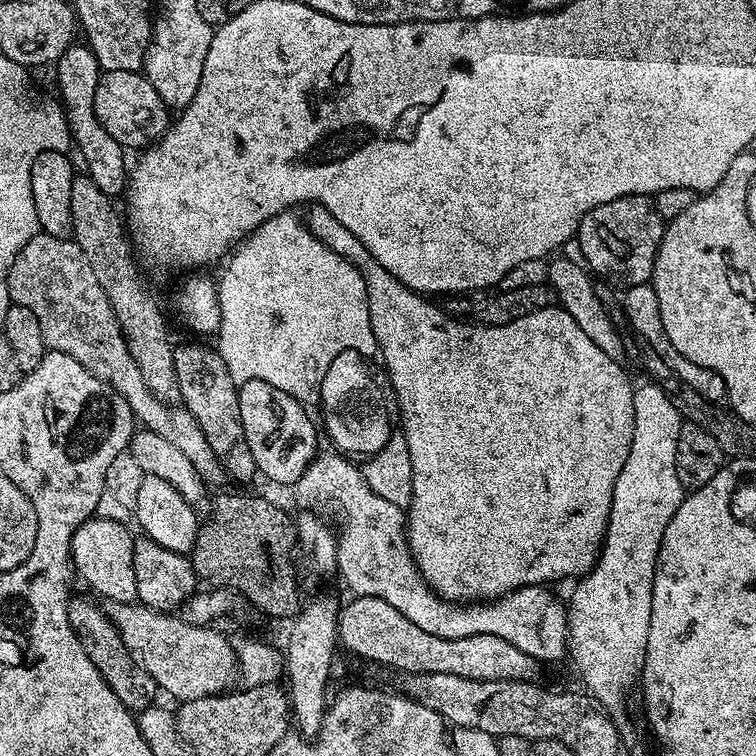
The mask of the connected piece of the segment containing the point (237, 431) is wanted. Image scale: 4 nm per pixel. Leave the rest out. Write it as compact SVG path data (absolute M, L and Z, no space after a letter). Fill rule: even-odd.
M188 342L182 345L179 343L173 349L172 357L181 403L201 426L211 449L221 458L227 475L240 482L255 478L256 463L245 440L247 429L241 424L244 414L240 409L240 388L220 352L215 347Z

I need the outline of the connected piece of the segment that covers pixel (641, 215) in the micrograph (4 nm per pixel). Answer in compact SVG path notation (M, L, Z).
M623 196L614 202L606 202L587 212L580 223L578 241L584 255L583 263L593 273L596 271L600 276L609 276L624 288L647 284L652 279L665 227L666 221L647 196Z

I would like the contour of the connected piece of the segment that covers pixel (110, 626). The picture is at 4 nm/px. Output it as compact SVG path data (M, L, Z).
M76 594L68 601L68 617L72 633L78 638L90 662L94 662L98 674L102 674L106 686L110 686L110 690L118 694L118 702L122 702L122 706L132 709L136 714L153 707L157 703L156 696L158 697L154 678L150 678L150 674L134 659L130 650L126 650L126 642L122 642L107 611L103 607L100 609L90 597Z

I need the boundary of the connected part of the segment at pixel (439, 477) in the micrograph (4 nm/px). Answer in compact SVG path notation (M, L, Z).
M312 204L307 209L306 223L309 230L314 234L314 238L323 241L328 248L334 250L336 254L342 258L346 258L346 262L350 262L364 276L366 282L366 302L370 306L370 326L374 330L374 338L376 339L376 347L378 349L379 359L384 359L382 363L383 371L387 372L388 380L392 384L392 389L396 395L396 401L400 407L399 427L402 429L402 434L406 438L406 446L410 446L410 470L412 471L412 501L408 503L406 509L406 531L408 533L408 549L412 552L412 561L416 563L416 569L422 574L422 578L428 583L428 587L432 591L437 592L444 600L453 602L487 602L496 600L499 596L505 596L507 592L517 592L520 588L529 588L532 584L541 586L551 585L551 580L564 580L567 576L579 578L585 575L596 564L596 558L600 555L601 547L604 543L604 532L608 529L608 519L610 518L610 506L612 505L612 495L614 494L614 482L618 478L618 474L622 474L622 466L626 466L626 454L630 454L630 442L634 438L634 384L628 381L628 376L623 372L621 361L610 358L610 354L605 354L599 346L594 346L594 342L590 342L590 338L582 331L582 326L578 326L578 322L574 322L574 318L570 318L570 314L566 314L566 310L559 306L551 308L536 308L533 312L527 312L522 318L514 318L505 324L482 324L473 322L473 324L463 324L460 320L455 320L452 316L447 316L442 309L436 304L431 304L427 295L415 292L412 288L407 288L402 282L398 282L398 278L394 278L394 274L390 274L390 270L386 270L382 266L378 266L378 262L372 259L370 250L366 250L366 246L362 246L362 242L358 242L358 238L354 238L354 234L350 234L350 230L346 230L346 226L342 226L342 222L338 222L338 218L334 218L334 214L330 214L330 210L326 210L321 204Z

